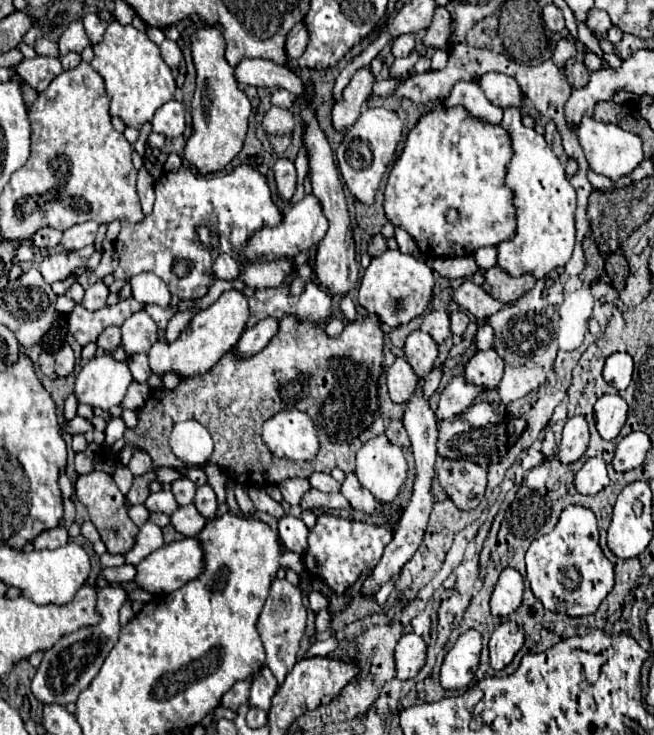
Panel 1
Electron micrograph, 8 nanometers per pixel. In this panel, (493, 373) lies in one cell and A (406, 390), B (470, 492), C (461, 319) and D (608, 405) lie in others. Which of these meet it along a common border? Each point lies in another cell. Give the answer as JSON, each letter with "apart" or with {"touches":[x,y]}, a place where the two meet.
{"A":"apart","B":"apart","C":"apart","D":"apart"}

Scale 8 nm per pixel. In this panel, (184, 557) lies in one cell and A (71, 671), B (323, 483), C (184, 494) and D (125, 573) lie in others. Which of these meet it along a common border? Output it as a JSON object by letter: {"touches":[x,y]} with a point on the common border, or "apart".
{"A":{"touches":[146,591]},"B":"apart","C":"apart","D":{"touches":[134,573]}}

